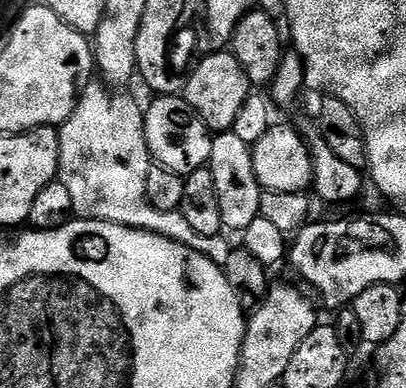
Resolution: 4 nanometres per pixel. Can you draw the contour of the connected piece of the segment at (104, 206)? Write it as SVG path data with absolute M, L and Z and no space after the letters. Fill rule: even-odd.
M96 80L82 87L76 101L74 112L68 116L59 131L59 172L58 181L69 188L69 197L73 200L75 214L80 218L96 218L102 222L121 224L138 230L148 230L154 234L165 236L169 240L177 240L177 244L185 244L197 252L201 252L213 264L224 266L233 249L232 243L226 242L223 234L217 236L197 236L191 225L185 221L185 216L178 210L173 212L161 212L153 208L153 204L147 198L145 192L145 180L151 170L153 159L147 141L145 140L145 128L143 127L144 107L138 106L131 98L126 98L126 93L116 92L108 88L102 81Z

